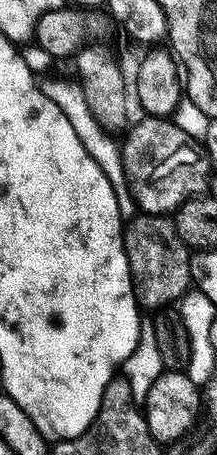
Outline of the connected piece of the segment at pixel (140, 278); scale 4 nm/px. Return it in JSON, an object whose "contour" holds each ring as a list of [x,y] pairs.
{"contour":[[[135,213],[135,218],[125,223],[122,231],[122,243],[124,252],[128,256],[128,268],[130,279],[134,281],[134,298],[143,311],[157,312],[166,306],[173,306],[191,289],[190,281],[190,259],[192,257],[191,247],[180,240],[173,221],[169,217],[160,214]]]}

